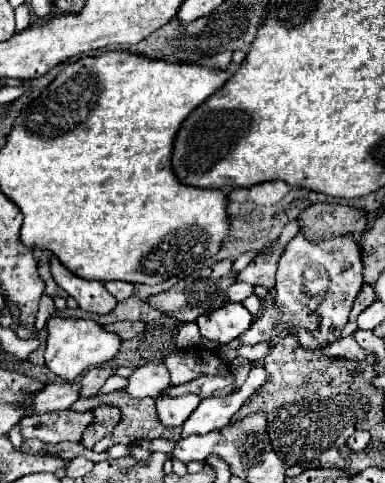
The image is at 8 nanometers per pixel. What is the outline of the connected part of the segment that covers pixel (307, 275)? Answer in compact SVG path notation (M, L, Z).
M297 233L285 247L275 283L275 305L267 307L257 321L239 337L241 345L255 345L271 339L271 331L279 321L291 323L289 333L297 335L305 349L319 349L341 337L349 321L353 301L363 285L361 245L353 235L339 235L331 239L307 239Z

